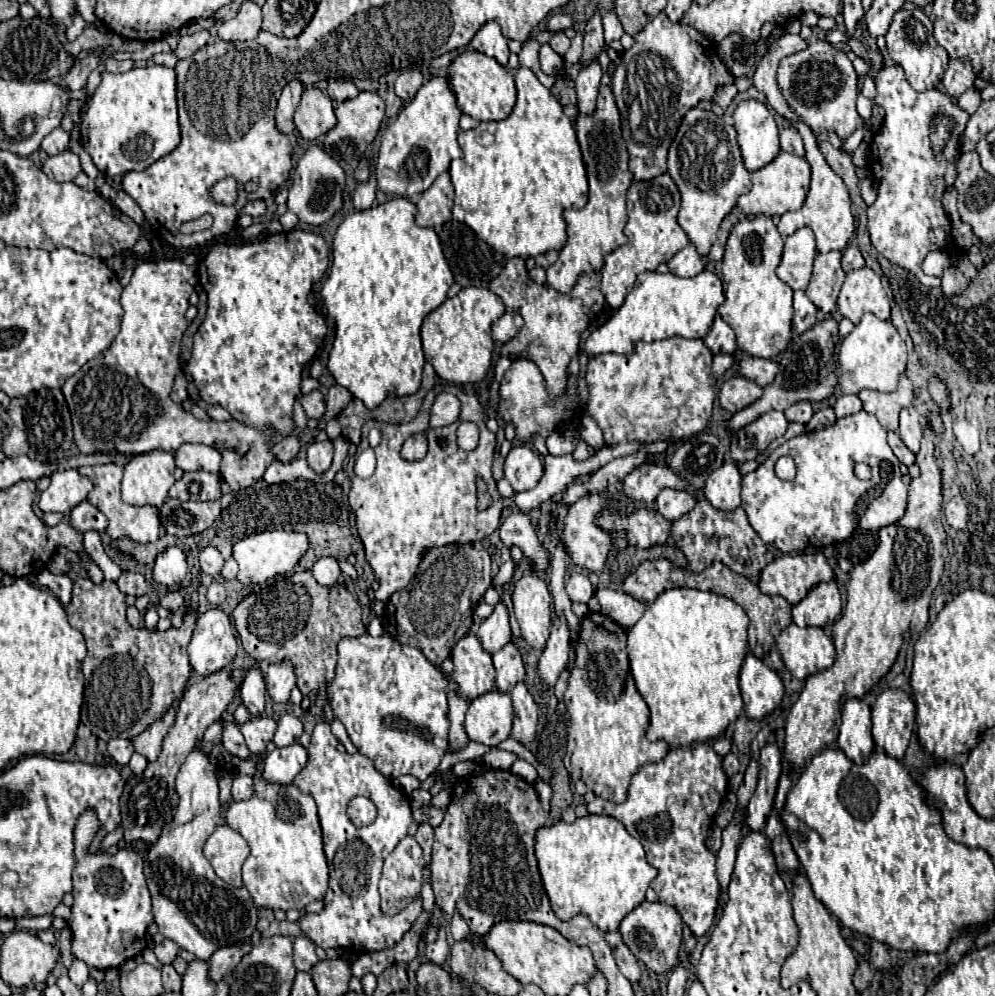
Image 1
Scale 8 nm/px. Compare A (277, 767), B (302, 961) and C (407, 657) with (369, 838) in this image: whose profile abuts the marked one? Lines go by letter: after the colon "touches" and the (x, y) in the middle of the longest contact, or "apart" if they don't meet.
A: touches (304, 766)
B: touches (309, 938)
C: touches (374, 765)

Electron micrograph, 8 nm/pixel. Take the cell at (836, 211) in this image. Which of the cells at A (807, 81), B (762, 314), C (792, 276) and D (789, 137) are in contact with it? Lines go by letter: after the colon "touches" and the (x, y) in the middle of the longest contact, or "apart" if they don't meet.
A: touches (808, 127)
B: touches (778, 229)
C: touches (813, 234)
D: touches (800, 137)

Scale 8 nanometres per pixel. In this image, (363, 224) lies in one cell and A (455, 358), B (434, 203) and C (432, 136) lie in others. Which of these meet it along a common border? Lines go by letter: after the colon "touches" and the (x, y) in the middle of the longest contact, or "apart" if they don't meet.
A: touches (420, 328)
B: touches (417, 223)
C: touches (401, 197)

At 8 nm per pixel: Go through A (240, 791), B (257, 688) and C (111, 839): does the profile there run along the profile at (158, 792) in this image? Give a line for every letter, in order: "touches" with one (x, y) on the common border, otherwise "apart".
A: apart
B: touches (239, 683)
C: touches (122, 829)

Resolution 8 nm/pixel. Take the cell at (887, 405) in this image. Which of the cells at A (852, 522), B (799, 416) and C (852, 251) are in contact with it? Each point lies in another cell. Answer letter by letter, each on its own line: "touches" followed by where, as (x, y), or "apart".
A: touches (876, 419)
B: apart
C: apart

